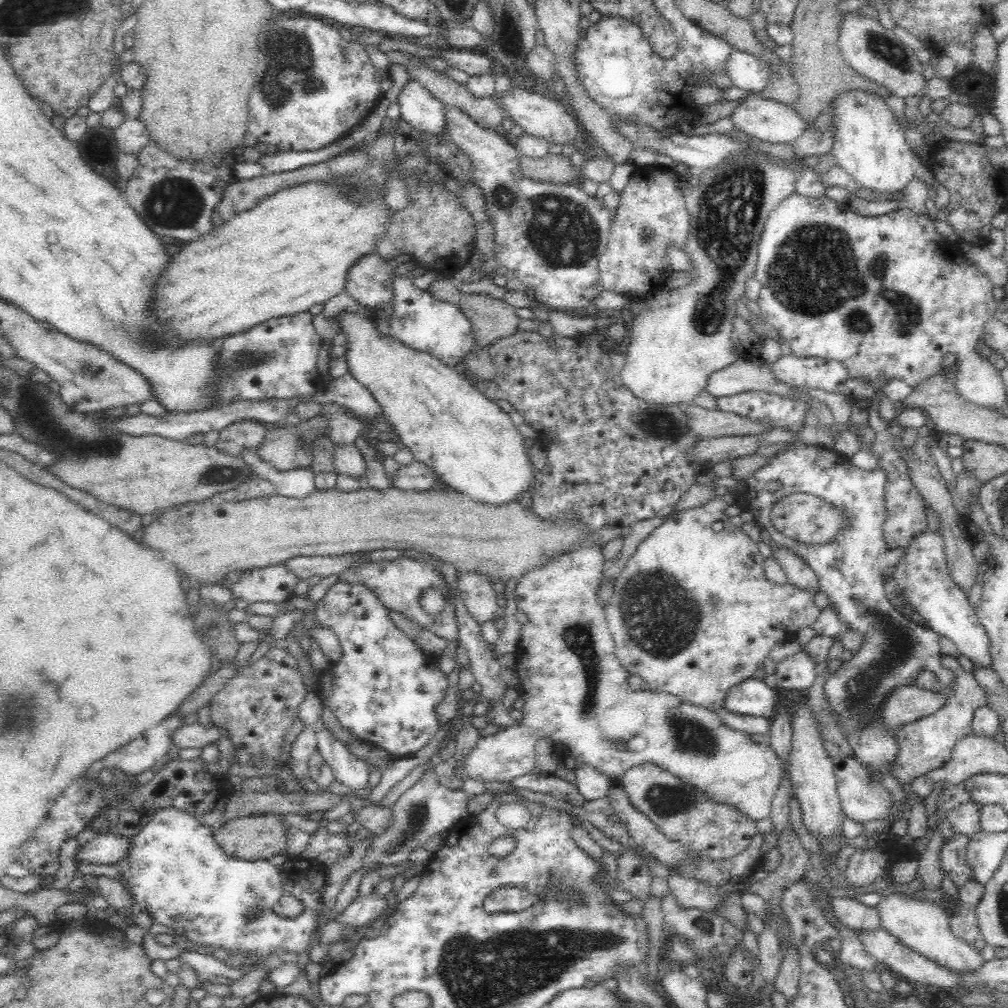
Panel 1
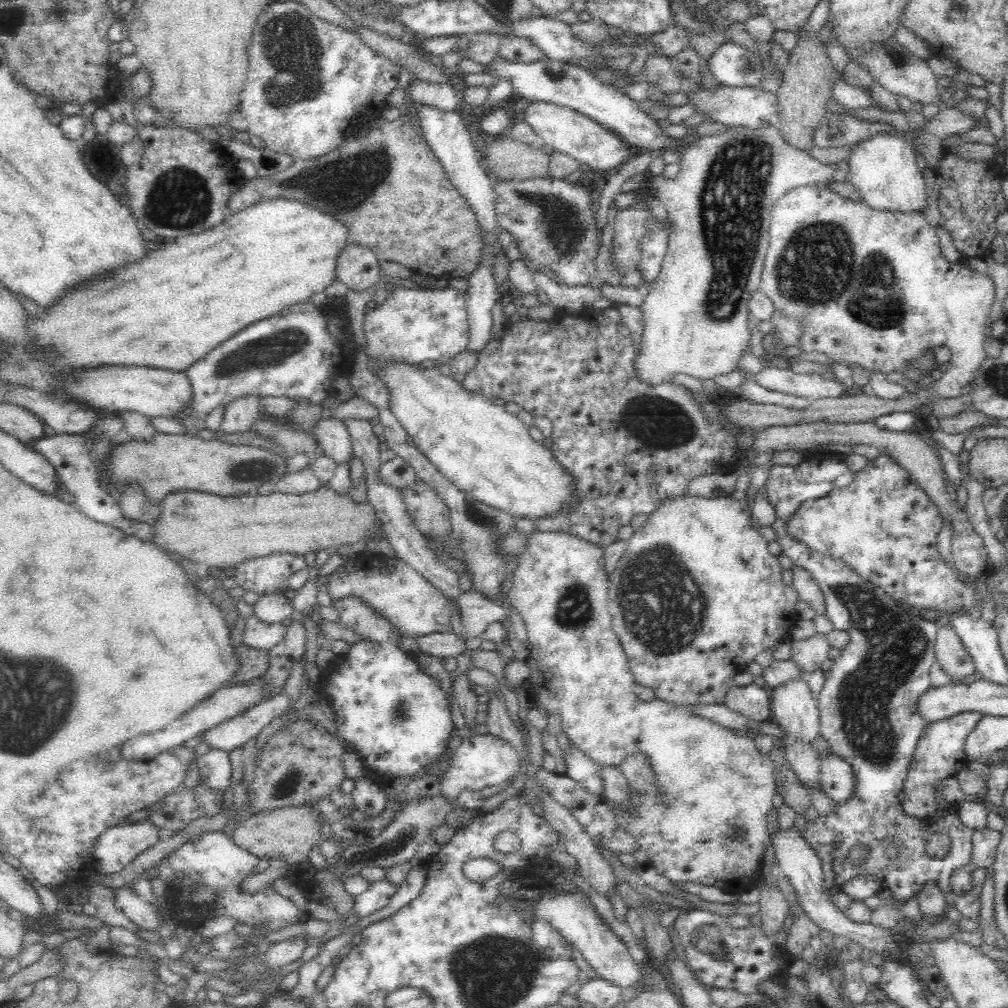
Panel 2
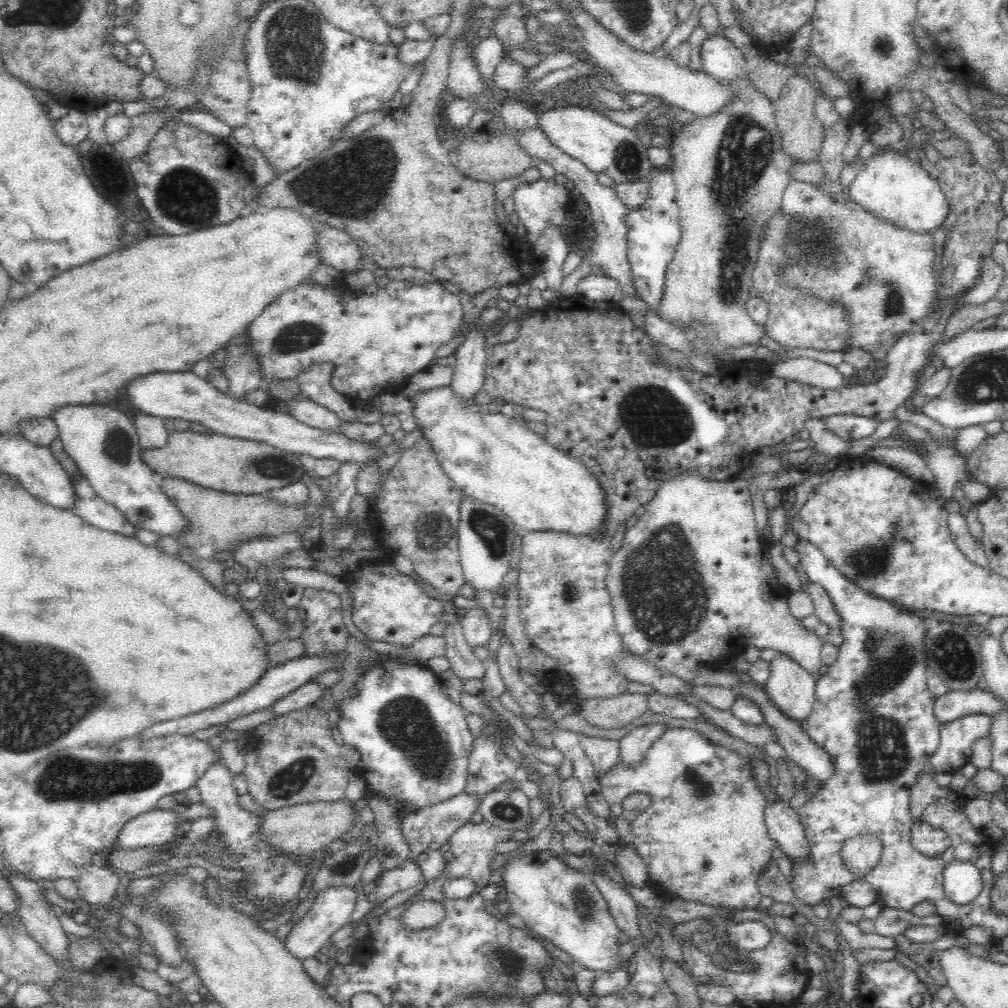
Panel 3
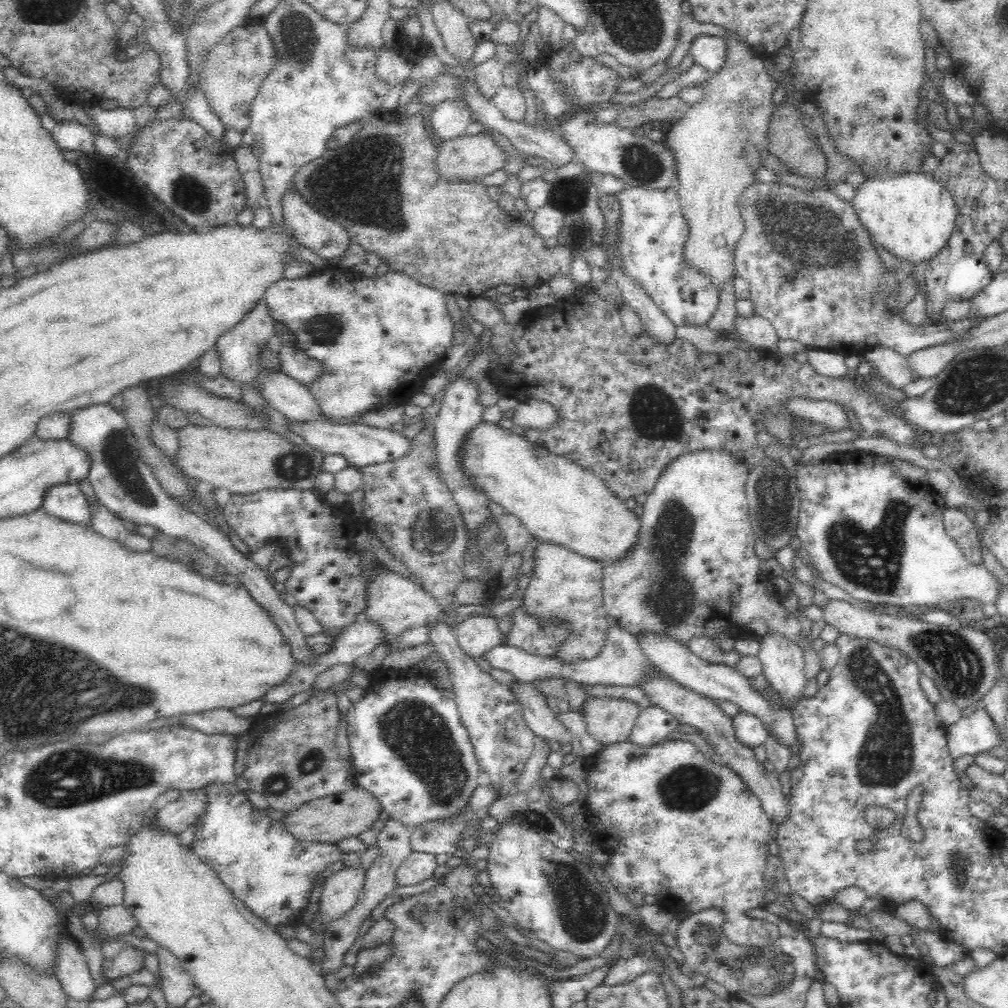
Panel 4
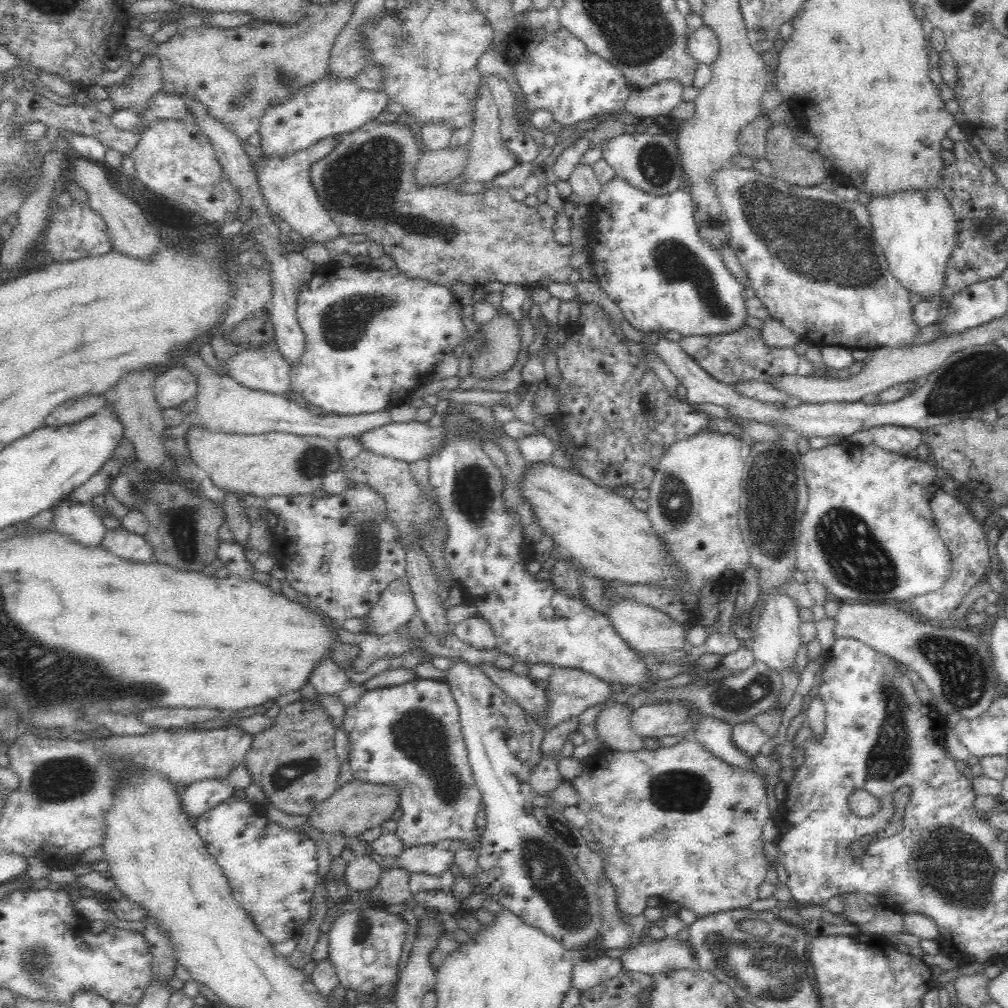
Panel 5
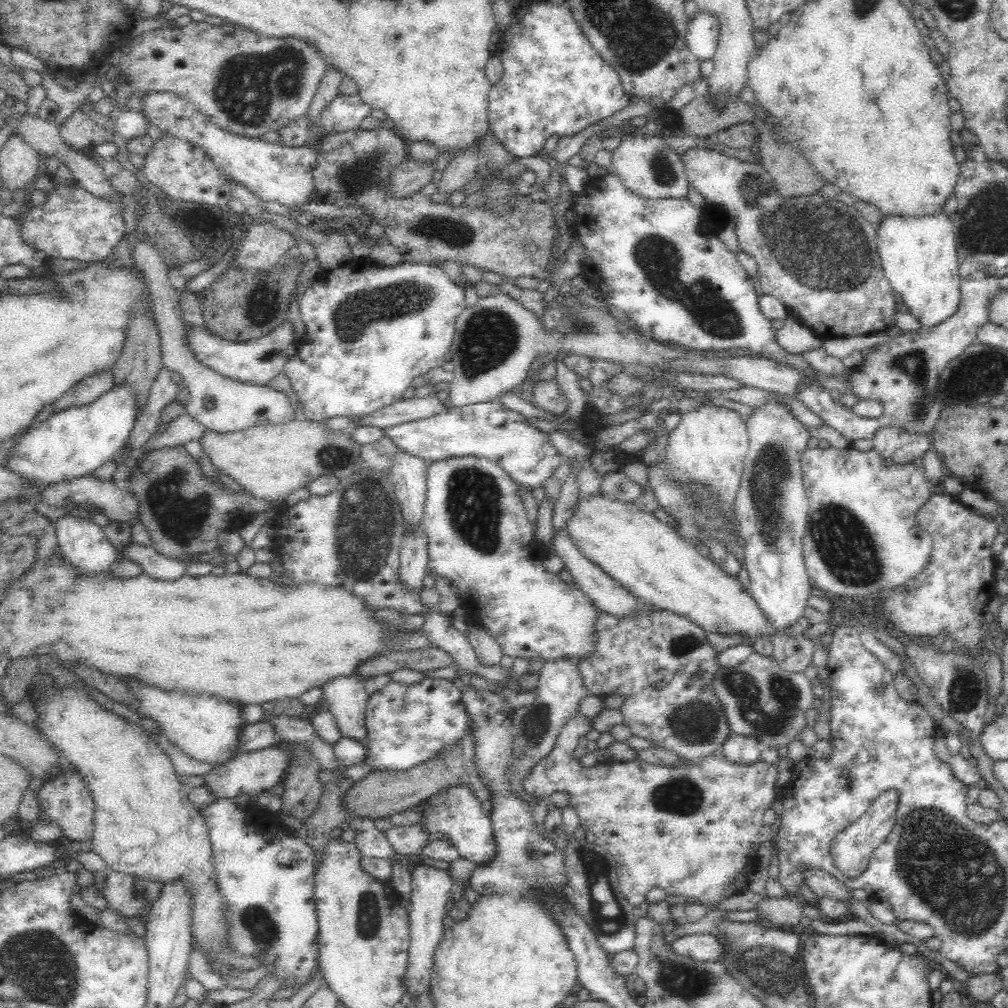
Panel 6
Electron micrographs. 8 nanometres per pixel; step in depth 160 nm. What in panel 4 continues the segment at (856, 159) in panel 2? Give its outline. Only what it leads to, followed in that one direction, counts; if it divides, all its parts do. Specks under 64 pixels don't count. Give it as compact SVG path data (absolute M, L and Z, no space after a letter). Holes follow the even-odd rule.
M922 171L865 178L850 202L871 238L911 263L931 259L944 248L958 214L952 195Z

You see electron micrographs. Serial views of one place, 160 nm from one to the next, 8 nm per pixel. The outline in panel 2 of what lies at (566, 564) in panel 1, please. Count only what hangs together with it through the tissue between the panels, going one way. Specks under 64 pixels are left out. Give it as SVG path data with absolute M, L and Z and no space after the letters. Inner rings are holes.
M534 530L527 540L525 551L519 556L517 568L513 573L513 586L506 594L506 601L511 604L524 621L527 630L528 642L530 642L531 653L526 658L530 674L526 681L528 686L526 692L530 692L530 705L539 711L544 711L547 716L552 713L560 715L560 726L563 733L569 739L572 745L576 745L594 764L600 767L619 767L622 761L630 755L644 753L649 759L650 767L655 774L657 786L663 792L658 798L652 798L652 795L640 795L636 791L629 790L629 807L623 811L615 811L618 824L627 830L638 841L650 857L650 863L658 874L666 877L674 883L690 882L692 884L702 884L704 886L718 887L723 892L739 893L755 885L760 880L761 869L763 866L763 857L771 840L766 833L766 816L770 814L773 808L772 798L775 795L775 769L772 757L766 753L761 753L754 745L754 738L745 732L724 728L724 726L712 722L709 718L698 716L687 708L687 705L666 702L658 698L652 700L640 700L633 691L634 677L628 660L624 655L622 646L616 633L612 630L610 613L608 613L608 588L609 578L604 571L604 548L576 535L563 532L550 532ZM490 733L464 737L449 756L448 768L441 783L441 794L455 800L464 789L479 791L486 786L497 786L510 781L519 774L521 762L518 752L507 740L503 741ZM732 828L743 828L745 830L743 841L734 841L728 839L728 832Z

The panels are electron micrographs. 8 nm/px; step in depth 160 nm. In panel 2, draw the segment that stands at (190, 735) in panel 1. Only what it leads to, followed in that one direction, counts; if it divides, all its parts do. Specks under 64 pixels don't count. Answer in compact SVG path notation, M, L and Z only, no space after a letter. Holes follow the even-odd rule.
M277 694L268 701L256 703L234 718L214 724L212 728L206 728L204 732L200 732L200 742L206 743L206 746L212 749L230 752L255 738L273 718L290 713L290 709L288 695Z

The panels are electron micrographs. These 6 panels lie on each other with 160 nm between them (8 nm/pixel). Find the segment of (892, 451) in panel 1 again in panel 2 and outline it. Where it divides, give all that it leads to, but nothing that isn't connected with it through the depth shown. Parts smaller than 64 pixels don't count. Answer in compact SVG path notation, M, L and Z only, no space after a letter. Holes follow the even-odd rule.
M880 454L868 461L860 472L854 473L848 486L831 490L822 498L804 501L785 523L786 535L816 552L841 558L860 576L879 586L903 607L934 608L942 612L956 612L961 608L968 613L980 609L980 596L966 582L962 582L962 574L946 564L936 549L936 534L944 530L938 508L928 499L926 491L912 482L908 471L890 456Z

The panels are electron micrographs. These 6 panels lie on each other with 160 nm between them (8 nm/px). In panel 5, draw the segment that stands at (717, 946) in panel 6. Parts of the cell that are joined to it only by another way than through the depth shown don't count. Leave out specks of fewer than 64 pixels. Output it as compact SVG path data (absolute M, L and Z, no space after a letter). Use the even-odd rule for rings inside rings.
M675 937L630 946L621 956L620 963L624 972L642 972L652 977L655 974L697 967L690 944L687 941L683 944Z

